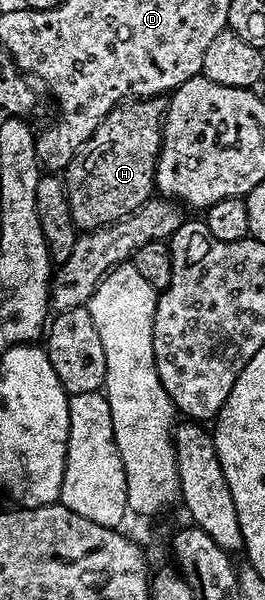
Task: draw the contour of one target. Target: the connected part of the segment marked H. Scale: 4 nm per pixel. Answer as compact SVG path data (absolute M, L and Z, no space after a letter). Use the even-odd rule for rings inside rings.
M134 98L112 109L96 126L92 138L80 146L72 162L64 169L64 183L75 229L93 232L130 216L145 200L155 195L154 171L162 145L162 121L166 118L167 101L162 98Z

